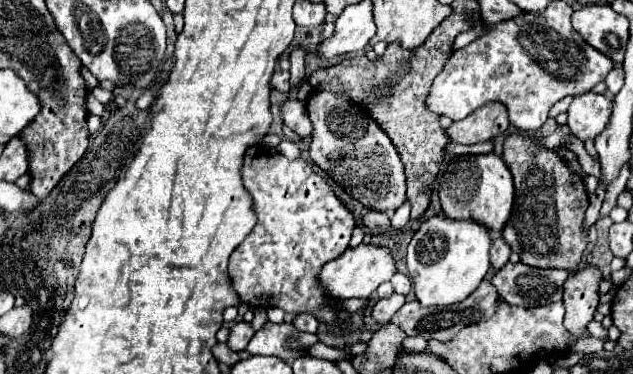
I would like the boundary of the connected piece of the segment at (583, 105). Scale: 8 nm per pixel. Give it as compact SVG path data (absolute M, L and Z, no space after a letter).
M597 93L577 95L567 111L569 129L581 139L595 139L609 121L611 115L611 99Z

